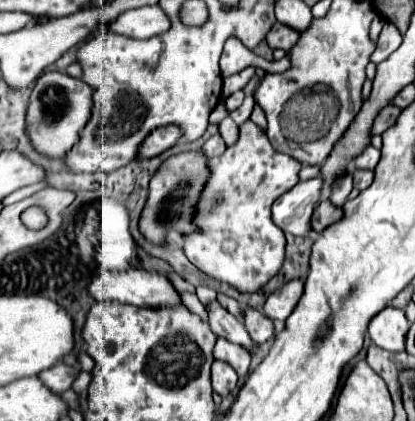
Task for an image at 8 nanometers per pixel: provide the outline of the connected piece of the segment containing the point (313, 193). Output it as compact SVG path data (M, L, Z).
M320 176L306 180L306 182L298 182L294 188L290 188L286 194L282 194L272 208L272 220L278 228L282 228L282 232L290 232L292 236L312 236L314 230L310 224L311 217L315 209L315 205L322 198L324 181Z

